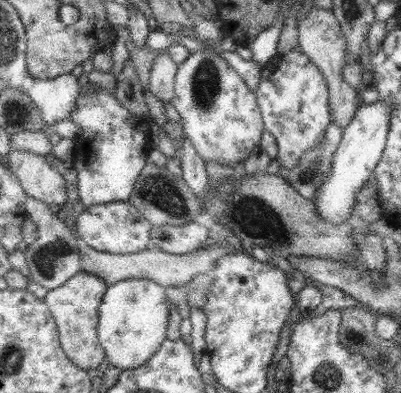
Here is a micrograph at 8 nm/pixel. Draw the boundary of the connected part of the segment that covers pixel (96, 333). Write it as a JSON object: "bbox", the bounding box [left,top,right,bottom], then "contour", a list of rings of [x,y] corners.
{"bbox":[44,271,110,370],"contour":[[[84,271],[71,278],[64,286],[49,290],[44,298],[59,323],[64,351],[78,366],[86,370],[98,368],[107,360],[107,350],[101,342],[99,326],[101,306],[109,288],[110,284],[106,279]]]}

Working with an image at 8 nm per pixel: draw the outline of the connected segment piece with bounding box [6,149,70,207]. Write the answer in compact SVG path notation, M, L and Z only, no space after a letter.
M14 149L6 163L22 179L30 197L48 204L55 202L61 207L70 200L66 178L46 160L46 156Z

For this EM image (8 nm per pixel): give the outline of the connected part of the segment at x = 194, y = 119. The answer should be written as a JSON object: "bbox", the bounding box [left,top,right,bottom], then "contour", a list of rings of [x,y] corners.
{"bbox":[171,51,265,168],"contour":[[[192,51],[190,58],[180,65],[177,75],[176,98],[171,103],[183,119],[181,123],[186,136],[191,138],[193,146],[204,162],[213,160],[227,168],[236,166],[238,161],[242,161],[244,164],[250,152],[261,142],[261,135],[265,128],[257,97],[246,88],[241,76],[238,76],[224,60],[224,57],[218,55],[216,51]]]}

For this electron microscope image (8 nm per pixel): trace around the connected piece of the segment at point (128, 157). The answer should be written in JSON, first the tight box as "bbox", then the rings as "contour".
{"bbox":[69,88,158,208],"contour":[[[83,88],[77,110],[69,120],[78,122],[80,130],[82,130],[76,141],[74,167],[79,172],[78,190],[83,204],[88,208],[109,204],[109,202],[130,201],[143,170],[149,164],[148,156],[150,156],[150,152],[158,148],[153,144],[152,138],[148,136],[156,122],[144,117],[133,116],[120,104],[115,92],[104,92],[102,88],[91,93],[84,92]]]}

